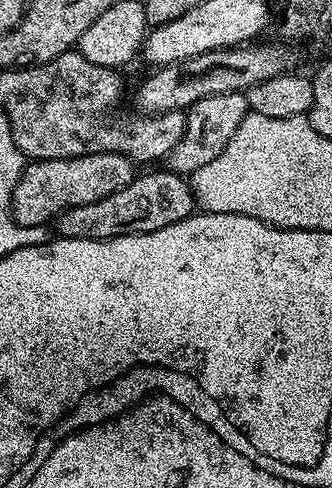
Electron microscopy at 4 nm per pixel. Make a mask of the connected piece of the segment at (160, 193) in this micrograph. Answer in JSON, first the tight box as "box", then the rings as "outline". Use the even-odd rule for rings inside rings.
{"box":[57,169,196,239],"outline":[[[169,169],[150,171],[147,175],[139,174],[124,189],[116,189],[116,193],[108,193],[108,197],[100,197],[100,201],[92,201],[88,205],[76,205],[58,216],[57,234],[63,239],[115,239],[125,235],[152,233],[156,229],[164,229],[164,225],[176,225],[176,221],[184,221],[195,214],[196,204],[189,182]]]}

